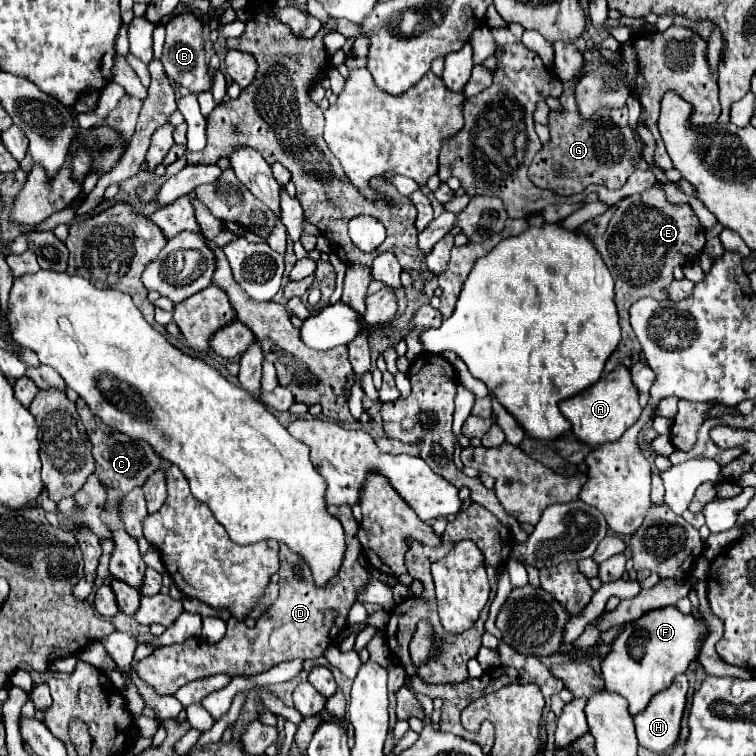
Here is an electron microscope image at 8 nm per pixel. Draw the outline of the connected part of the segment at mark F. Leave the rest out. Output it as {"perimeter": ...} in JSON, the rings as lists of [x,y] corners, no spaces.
{"perimeter":[[[671,605],[643,615],[633,625],[625,625],[623,633],[613,641],[613,651],[601,663],[605,689],[625,697],[629,701],[629,713],[635,717],[657,691],[671,685],[675,675],[687,671],[689,663],[697,657],[703,635],[707,635],[705,621],[695,621],[693,615],[683,615]]]}

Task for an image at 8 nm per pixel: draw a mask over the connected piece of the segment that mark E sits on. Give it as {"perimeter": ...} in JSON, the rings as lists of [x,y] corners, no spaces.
{"perimeter":[[[657,183],[639,195],[619,201],[603,215],[585,221],[577,233],[591,239],[615,279],[615,305],[619,311],[621,341],[605,363],[605,375],[617,365],[633,367],[639,361],[641,347],[629,323],[629,307],[641,297],[655,297],[659,301],[667,299],[665,287],[673,281],[673,269],[695,261],[705,247],[703,225],[691,205],[671,205],[665,199],[663,185]]]}

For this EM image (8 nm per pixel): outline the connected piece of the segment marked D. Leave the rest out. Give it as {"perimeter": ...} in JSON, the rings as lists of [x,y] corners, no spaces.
{"perimeter":[[[329,505],[327,511],[337,517],[345,529],[347,551],[343,555],[343,563],[339,575],[331,579],[327,587],[315,587],[311,579],[311,569],[303,559],[299,559],[289,547],[279,547],[279,597],[273,605],[265,609],[261,617],[257,617],[255,627],[245,627],[237,619],[227,621],[225,637],[211,645],[201,639],[187,639],[185,643],[173,643],[167,647],[157,647],[153,655],[145,657],[139,673],[143,683],[151,685],[157,695],[175,695],[179,687],[189,681],[229,673],[229,675],[257,675],[269,671],[273,665],[279,665],[289,659],[317,659],[323,651],[335,643],[343,627],[347,625],[347,611],[353,603],[357,603],[357,593],[365,587],[369,579],[369,571],[359,565],[357,557],[361,553],[361,543],[357,539],[357,527],[351,507],[347,505]]]}

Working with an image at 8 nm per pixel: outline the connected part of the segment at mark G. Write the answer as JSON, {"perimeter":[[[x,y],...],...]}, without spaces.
{"perimeter":[[[565,81],[563,85],[567,91],[561,95],[561,105],[563,111],[555,113],[551,111],[549,115],[549,133],[551,141],[543,145],[539,155],[535,155],[531,167],[529,167],[529,179],[543,189],[551,189],[559,195],[571,195],[581,193],[587,185],[603,185],[607,189],[619,189],[625,185],[625,179],[635,171],[633,167],[633,157],[643,149],[643,143],[635,139],[631,127],[629,127],[629,115],[627,107],[619,111],[599,111],[593,115],[593,119],[585,121],[581,119],[575,99],[573,99],[573,89],[577,81]]]}

